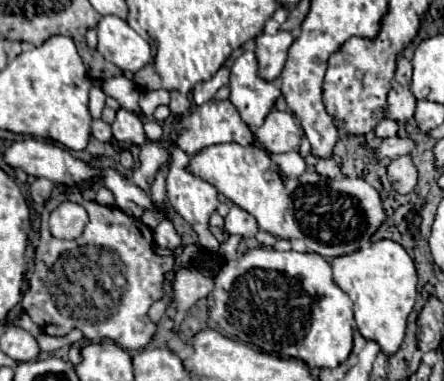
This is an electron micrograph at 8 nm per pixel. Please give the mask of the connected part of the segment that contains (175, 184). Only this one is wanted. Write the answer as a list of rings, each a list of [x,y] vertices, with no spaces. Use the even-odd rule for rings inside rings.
[[[173,143],[173,151],[171,151],[171,167],[169,167],[169,175],[167,175],[167,201],[169,205],[193,227],[193,231],[197,233],[199,238],[199,245],[210,252],[217,253],[220,248],[219,241],[209,231],[209,215],[217,209],[219,199],[217,199],[217,189],[213,185],[209,185],[207,181],[193,177],[191,173],[185,171],[189,163],[189,155],[179,149]]]

